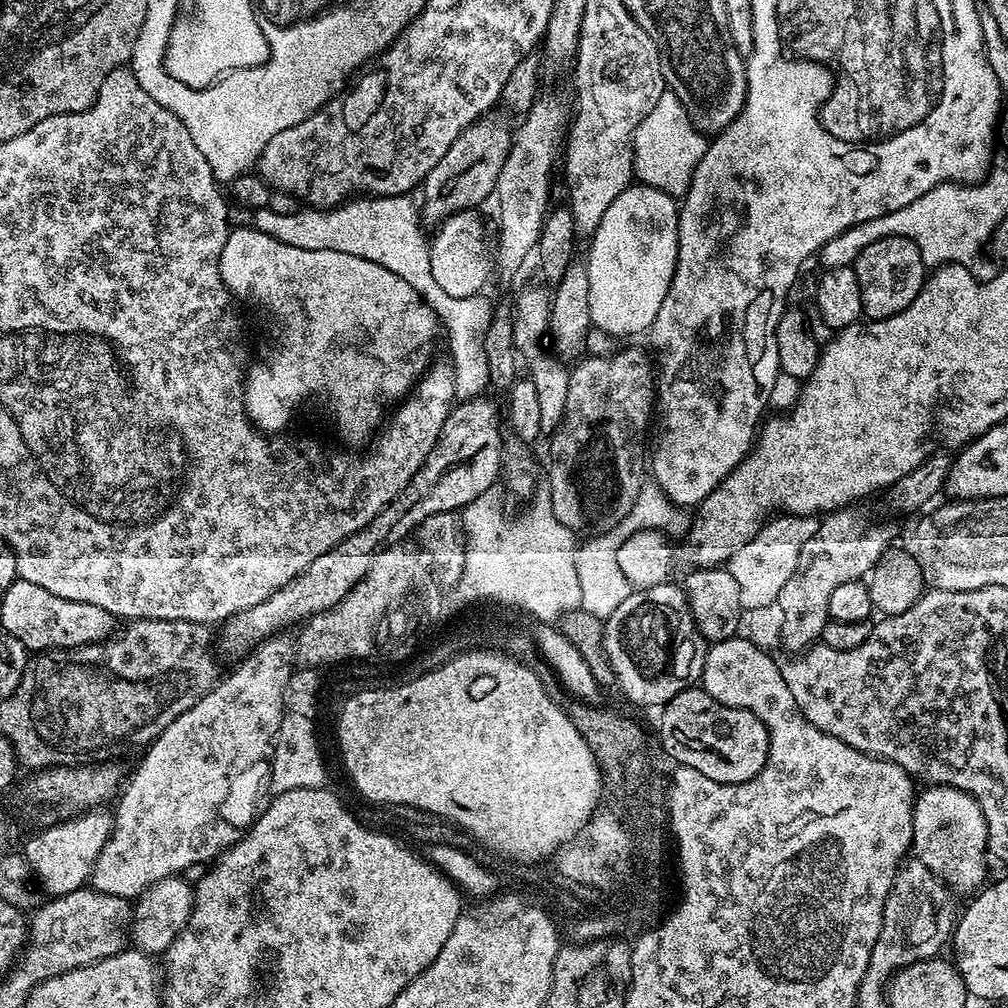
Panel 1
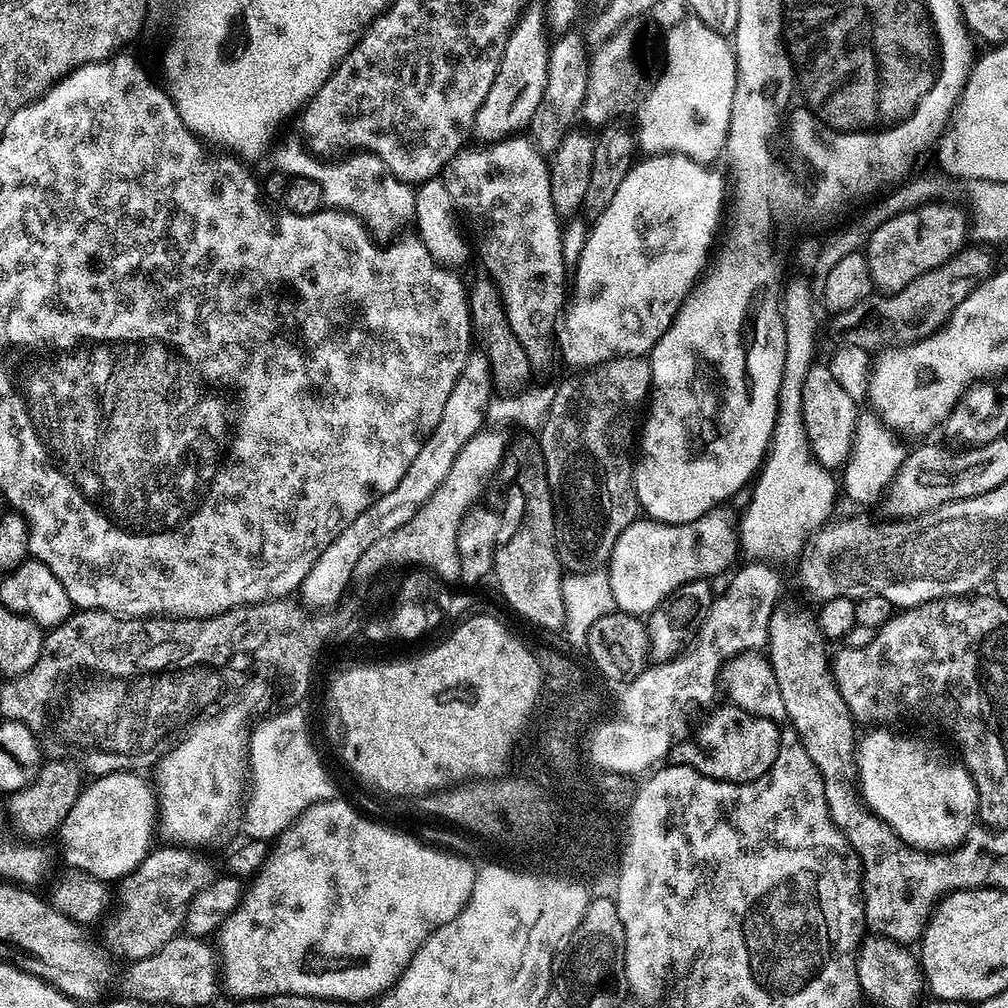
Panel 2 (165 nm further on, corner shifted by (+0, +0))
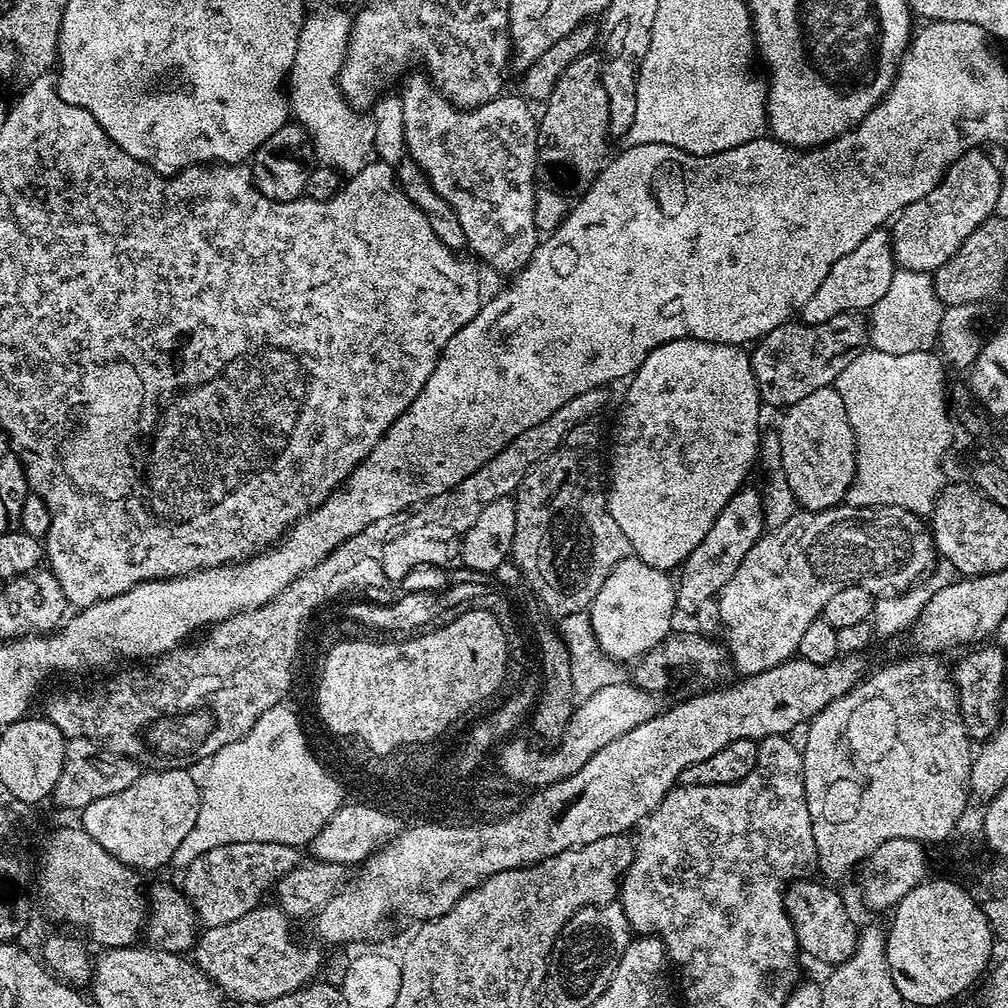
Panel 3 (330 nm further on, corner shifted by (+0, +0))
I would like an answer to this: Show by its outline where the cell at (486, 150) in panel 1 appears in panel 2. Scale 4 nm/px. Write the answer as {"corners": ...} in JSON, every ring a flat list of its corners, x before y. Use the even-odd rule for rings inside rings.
{"corners":[[529,3,524,11,520,13,520,19,512,27,512,32,508,35,506,50,502,50,502,62,498,66,498,74,494,74,494,82,490,82,490,94,486,94,486,102,476,115,475,135,481,136,481,141,491,142,503,140,505,136,520,134,529,127,534,112,538,107,538,102,542,101,543,91,547,84,547,62,550,49,550,29,546,19,545,5,543,3]]}

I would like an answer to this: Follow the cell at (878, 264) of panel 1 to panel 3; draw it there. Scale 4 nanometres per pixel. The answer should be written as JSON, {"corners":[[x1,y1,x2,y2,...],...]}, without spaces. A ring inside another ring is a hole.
{"corners":[[973,150,959,156,948,167,938,186,930,190,930,194,899,209,890,228,892,259,895,260,897,269,936,273,941,266,950,262,950,258,954,258,954,254,958,254,962,242,966,242,966,238,970,238,970,234,974,234,982,222,994,215,998,206,1000,170,997,161,992,161,982,153,983,151]]}

